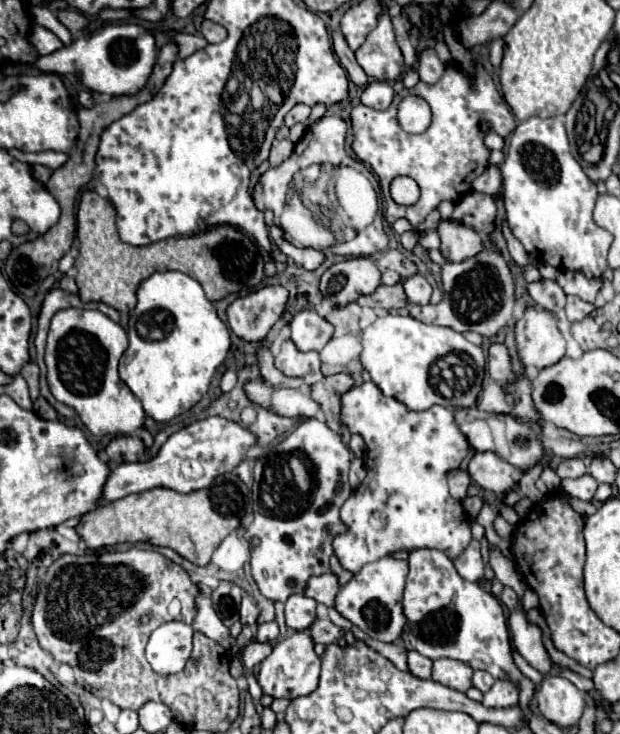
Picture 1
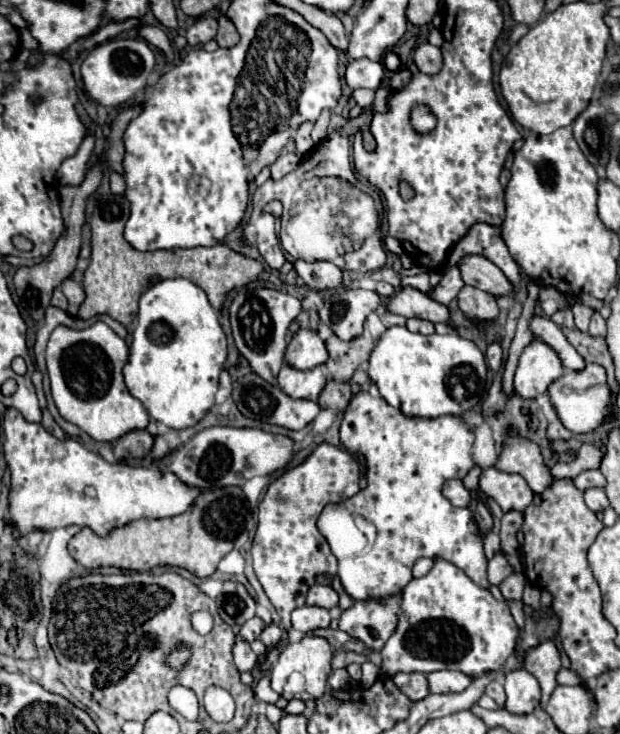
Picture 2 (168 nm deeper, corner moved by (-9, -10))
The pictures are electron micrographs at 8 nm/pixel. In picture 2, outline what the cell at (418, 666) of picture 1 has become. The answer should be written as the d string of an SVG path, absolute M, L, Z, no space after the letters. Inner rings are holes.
M397 673L393 677L393 683L399 687L401 693L405 693L411 701L419 701L429 695L427 681L423 673Z

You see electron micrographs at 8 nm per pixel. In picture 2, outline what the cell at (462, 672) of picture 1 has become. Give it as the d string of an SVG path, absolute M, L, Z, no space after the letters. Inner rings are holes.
M433 671L427 675L429 693L459 693L469 683L471 677L457 671Z

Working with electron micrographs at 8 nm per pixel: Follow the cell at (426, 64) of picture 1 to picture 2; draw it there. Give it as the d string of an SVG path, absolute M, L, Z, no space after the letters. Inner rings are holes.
M421 43L421 45L417 45L413 59L415 59L415 65L419 67L419 71L429 73L429 75L437 73L437 71L441 69L441 65L443 65L441 49L439 49L439 47L433 47L431 43Z

